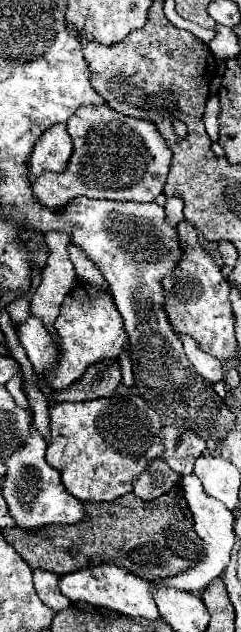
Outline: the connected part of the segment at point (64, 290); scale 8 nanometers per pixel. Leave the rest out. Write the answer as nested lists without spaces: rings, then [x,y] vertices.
[[[48,232],[48,234],[44,236],[44,240],[46,240],[46,246],[50,248],[50,256],[48,256],[48,262],[46,262],[46,266],[44,266],[44,270],[42,270],[40,286],[36,288],[36,292],[34,292],[32,298],[30,298],[30,312],[32,312],[36,318],[42,320],[42,324],[44,324],[44,328],[50,332],[54,344],[60,346],[60,336],[58,336],[58,332],[56,332],[56,328],[54,328],[54,320],[56,320],[58,314],[60,314],[60,304],[62,304],[64,296],[66,296],[66,294],[74,288],[74,284],[76,284],[76,272],[74,272],[74,266],[72,266],[70,258],[68,258],[68,242],[70,242],[70,236],[58,234],[58,232]]]

